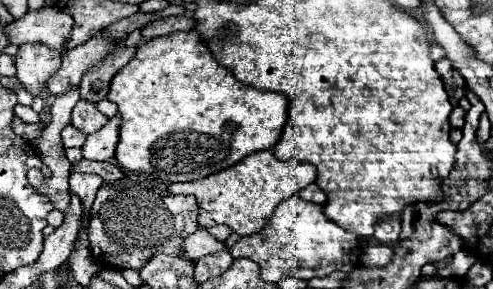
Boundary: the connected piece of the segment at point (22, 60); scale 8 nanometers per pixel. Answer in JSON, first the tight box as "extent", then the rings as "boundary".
{"extent":[16,43,62,99],"boundary":[[[34,43],[34,45],[22,45],[18,55],[16,55],[16,69],[18,69],[18,79],[24,85],[24,89],[32,97],[40,99],[50,99],[48,91],[48,79],[60,71],[62,55],[46,45]]]}

